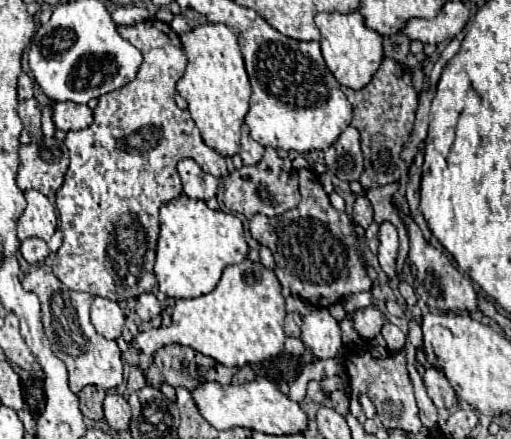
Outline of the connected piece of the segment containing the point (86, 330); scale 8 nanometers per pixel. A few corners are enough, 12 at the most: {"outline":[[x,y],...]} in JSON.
{"outline":[[42,264],[24,288],[42,302],[52,352],[70,390],[124,382],[114,340],[90,322],[92,294],[66,288]]}

